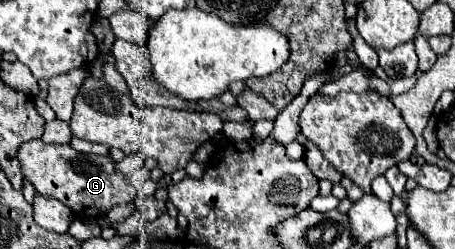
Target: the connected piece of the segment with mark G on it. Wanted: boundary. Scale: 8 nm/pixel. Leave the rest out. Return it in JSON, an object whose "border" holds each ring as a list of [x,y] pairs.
{"border":[[[32,139],[20,145],[18,161],[22,165],[24,179],[34,185],[36,193],[62,201],[78,217],[98,219],[106,215],[110,207],[128,203],[136,197],[136,189],[124,175],[118,175],[114,171],[114,163],[108,155],[80,153],[70,145],[50,145],[42,139]]]}

